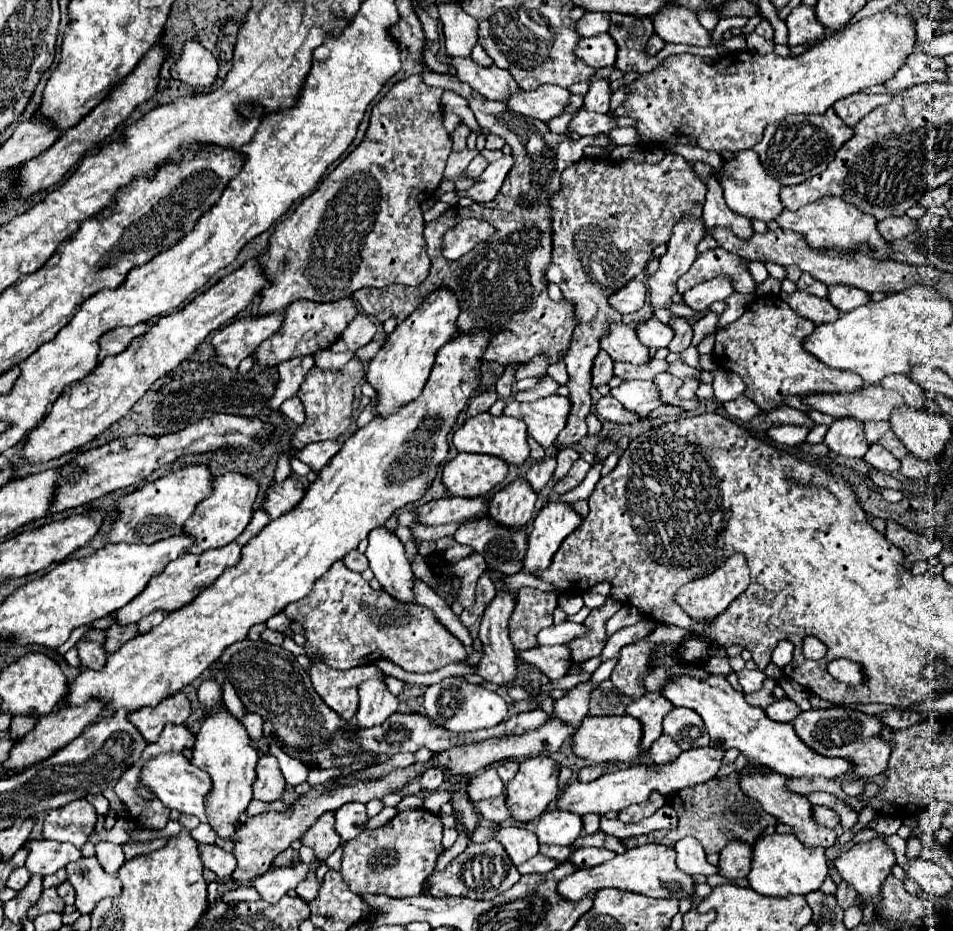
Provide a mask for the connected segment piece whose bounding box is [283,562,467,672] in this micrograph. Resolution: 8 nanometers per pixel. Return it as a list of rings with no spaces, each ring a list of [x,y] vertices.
[[[335,562],[327,574],[315,582],[307,598],[291,602],[283,612],[289,620],[303,626],[307,658],[337,670],[349,670],[387,658],[407,672],[435,672],[449,662],[467,658],[463,644],[429,608],[419,604],[397,604],[387,594],[373,590],[361,574],[347,570],[343,562]]]

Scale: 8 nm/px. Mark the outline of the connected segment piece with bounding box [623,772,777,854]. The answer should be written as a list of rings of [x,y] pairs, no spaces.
[[[731,772],[721,778],[713,778],[711,782],[707,782],[707,786],[693,786],[691,790],[679,790],[679,794],[675,794],[673,800],[669,800],[669,806],[675,808],[675,812],[679,814],[679,826],[675,830],[657,830],[637,838],[631,836],[623,840],[623,846],[633,848],[633,840],[635,840],[635,846],[641,846],[647,842],[675,846],[679,838],[693,836],[701,840],[707,854],[713,854],[713,852],[721,852],[725,844],[731,840],[743,840],[751,844],[769,824],[777,824],[777,820],[771,818],[771,814],[767,814],[759,806],[757,800],[743,794],[737,772]]]

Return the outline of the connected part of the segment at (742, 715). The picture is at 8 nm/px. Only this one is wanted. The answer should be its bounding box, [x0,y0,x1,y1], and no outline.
[661,674,851,778]

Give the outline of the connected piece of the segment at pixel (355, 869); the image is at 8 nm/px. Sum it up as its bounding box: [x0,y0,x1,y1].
[341,810,445,898]

